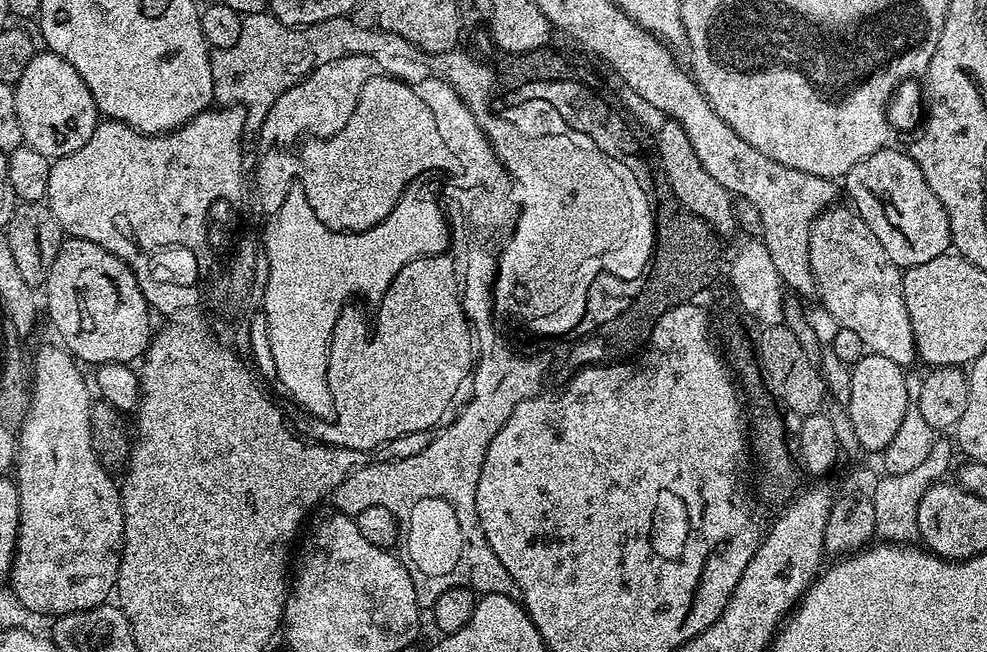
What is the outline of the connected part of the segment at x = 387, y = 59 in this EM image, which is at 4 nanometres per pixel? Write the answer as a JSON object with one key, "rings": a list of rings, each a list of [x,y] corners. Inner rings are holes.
{"rings":[[[271,11],[250,12],[244,16],[238,42],[211,53],[210,74],[214,82],[212,98],[220,106],[244,108],[248,115],[248,128],[259,130],[274,102],[278,102],[286,90],[293,88],[300,80],[305,80],[310,73],[318,70],[318,66],[326,66],[326,62],[350,54],[376,58],[381,73],[393,76],[396,60],[408,60],[408,64],[420,64],[420,68],[424,68],[424,58],[429,53],[406,42],[406,38],[398,38],[398,34],[358,26],[348,16],[291,28],[272,15]]]}

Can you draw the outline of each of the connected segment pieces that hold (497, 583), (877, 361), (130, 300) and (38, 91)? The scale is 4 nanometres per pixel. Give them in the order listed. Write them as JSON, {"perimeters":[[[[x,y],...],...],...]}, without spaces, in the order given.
{"perimeters":[[[[505,345],[502,346],[502,350],[494,350],[494,354],[478,354],[478,356],[488,356],[488,358],[478,358],[478,363],[475,365],[474,377],[470,382],[472,397],[469,398],[468,405],[461,410],[460,417],[441,436],[439,434],[433,435],[432,444],[426,446],[426,450],[422,450],[422,454],[414,454],[410,458],[402,458],[401,460],[376,460],[367,464],[364,468],[356,469],[333,490],[330,497],[331,503],[336,503],[334,505],[335,511],[341,512],[343,516],[355,518],[359,512],[370,506],[386,506],[386,510],[390,510],[390,514],[396,516],[396,521],[402,525],[402,544],[408,547],[406,563],[412,573],[416,597],[422,606],[432,606],[444,591],[450,590],[452,587],[471,588],[476,594],[502,594],[510,597],[517,595],[516,583],[514,578],[510,578],[510,570],[506,570],[506,566],[502,566],[502,562],[498,562],[498,554],[494,554],[494,550],[490,550],[490,546],[484,537],[484,531],[480,529],[478,514],[476,513],[476,487],[478,486],[478,474],[482,474],[482,462],[486,458],[486,452],[494,434],[498,434],[498,430],[502,430],[502,426],[506,426],[506,418],[510,418],[510,414],[514,414],[514,406],[526,402],[530,397],[541,391],[540,383],[544,380],[544,364],[531,355],[524,360],[516,359],[514,356],[508,355]]],[[[864,354],[857,364],[851,365],[850,402],[846,406],[848,420],[852,423],[852,436],[868,452],[883,453],[894,439],[908,406],[905,369],[890,358]]],[[[75,238],[63,241],[54,264],[50,266],[46,283],[46,316],[48,312],[60,335],[59,343],[77,361],[91,366],[131,365],[147,352],[154,327],[148,317],[148,300],[135,275],[137,273],[120,257],[94,242]]],[[[47,50],[37,51],[36,56],[30,58],[30,66],[26,66],[22,78],[14,87],[18,106],[18,122],[22,126],[24,143],[38,150],[38,154],[46,154],[49,158],[74,154],[88,141],[90,134],[94,134],[98,123],[96,103],[86,82],[82,82],[82,74],[78,74],[78,70],[74,70],[74,66],[66,62],[66,58]]]]}

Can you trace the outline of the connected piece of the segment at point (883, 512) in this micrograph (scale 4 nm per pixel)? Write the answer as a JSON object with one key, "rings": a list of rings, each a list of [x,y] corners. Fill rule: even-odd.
{"rings":[[[937,437],[930,454],[914,470],[903,474],[886,474],[879,477],[876,487],[871,492],[875,512],[875,537],[883,543],[911,544],[917,543],[920,537],[917,524],[918,505],[930,486],[939,483],[951,462],[953,443]]]}

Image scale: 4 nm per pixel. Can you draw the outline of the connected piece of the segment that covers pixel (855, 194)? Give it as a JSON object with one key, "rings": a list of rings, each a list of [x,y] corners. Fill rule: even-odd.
{"rings":[[[893,146],[880,148],[874,154],[862,158],[847,176],[843,177],[842,188],[848,191],[851,207],[860,218],[874,230],[874,238],[882,242],[882,250],[902,270],[922,266],[930,258],[945,255],[952,248],[950,218],[938,202],[938,194],[930,190],[918,162],[907,152],[899,152]]]}

